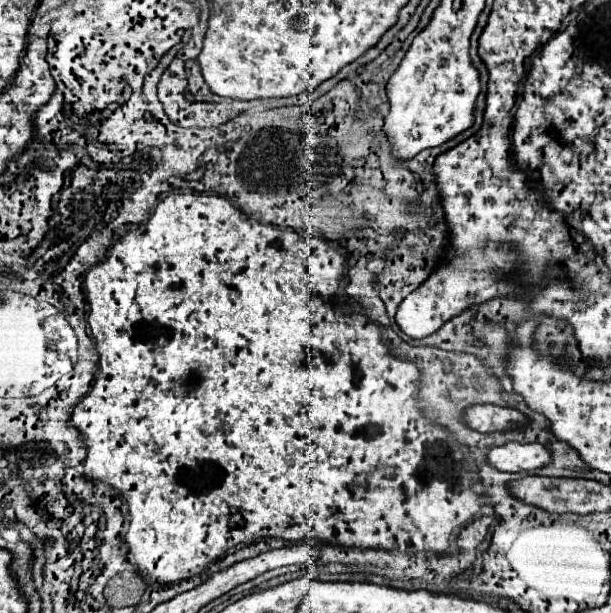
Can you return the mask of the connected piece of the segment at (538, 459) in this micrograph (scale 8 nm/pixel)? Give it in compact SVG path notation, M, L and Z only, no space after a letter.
M508 442L504 446L496 446L486 454L486 462L500 472L532 472L550 462L550 452L534 442L534 444L518 444Z

